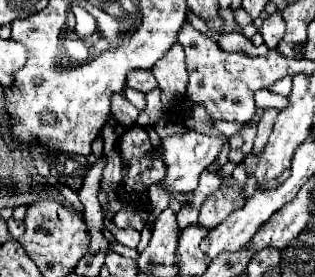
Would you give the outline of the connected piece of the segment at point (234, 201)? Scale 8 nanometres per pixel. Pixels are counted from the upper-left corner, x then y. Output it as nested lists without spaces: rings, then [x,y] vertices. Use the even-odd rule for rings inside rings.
[[[231,177],[203,203],[199,209],[197,225],[203,229],[213,229],[243,205],[245,205],[245,199],[241,195],[241,185],[237,179]]]

